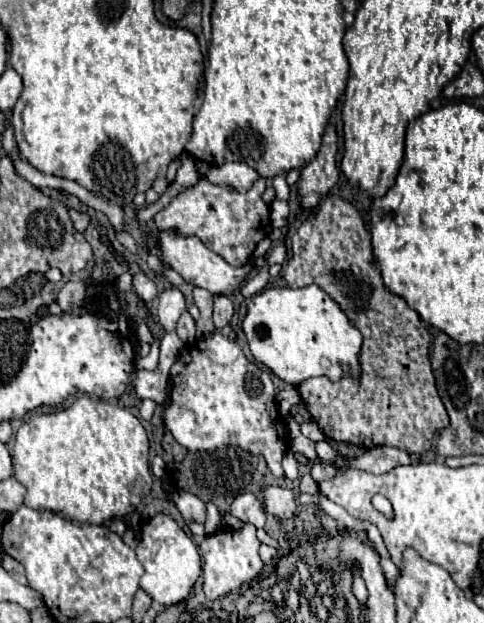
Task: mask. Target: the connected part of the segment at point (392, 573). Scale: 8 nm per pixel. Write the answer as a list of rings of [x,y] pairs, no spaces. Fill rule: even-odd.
[[[387,558],[381,560],[381,566],[383,566],[383,570],[385,570],[385,576],[387,576],[389,584],[395,586],[395,582],[397,582],[397,578],[399,578],[399,570],[397,570],[397,566],[395,566],[391,560],[387,560]]]

